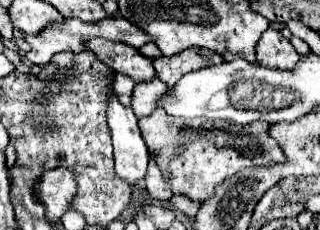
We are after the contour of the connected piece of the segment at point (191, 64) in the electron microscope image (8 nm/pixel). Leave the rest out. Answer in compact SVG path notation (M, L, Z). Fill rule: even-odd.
M192 46L186 48L174 56L158 56L154 58L154 68L156 68L156 76L168 84L168 88L174 88L178 84L178 80L182 76L186 76L188 72L212 66L212 54L204 48Z

